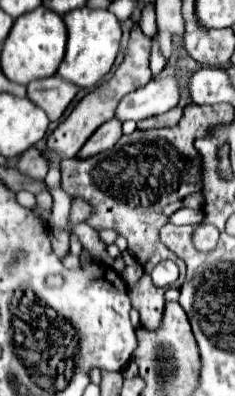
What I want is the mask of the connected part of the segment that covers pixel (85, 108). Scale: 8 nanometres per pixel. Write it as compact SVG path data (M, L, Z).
M134 29L130 33L130 43L128 43L128 49L126 49L126 57L124 57L124 63L118 67L118 71L112 75L112 79L108 79L106 83L98 85L92 93L88 93L74 109L72 113L54 129L54 133L48 137L48 143L46 147L56 151L60 157L76 157L78 151L82 149L82 145L88 141L88 137L102 125L106 123L108 119L114 117L116 113L116 107L120 103L120 99L126 95L126 93L132 93L140 87L144 87L150 79L152 79L152 73L150 73L150 67L148 67L148 57L150 57L150 39L142 35L140 29Z

